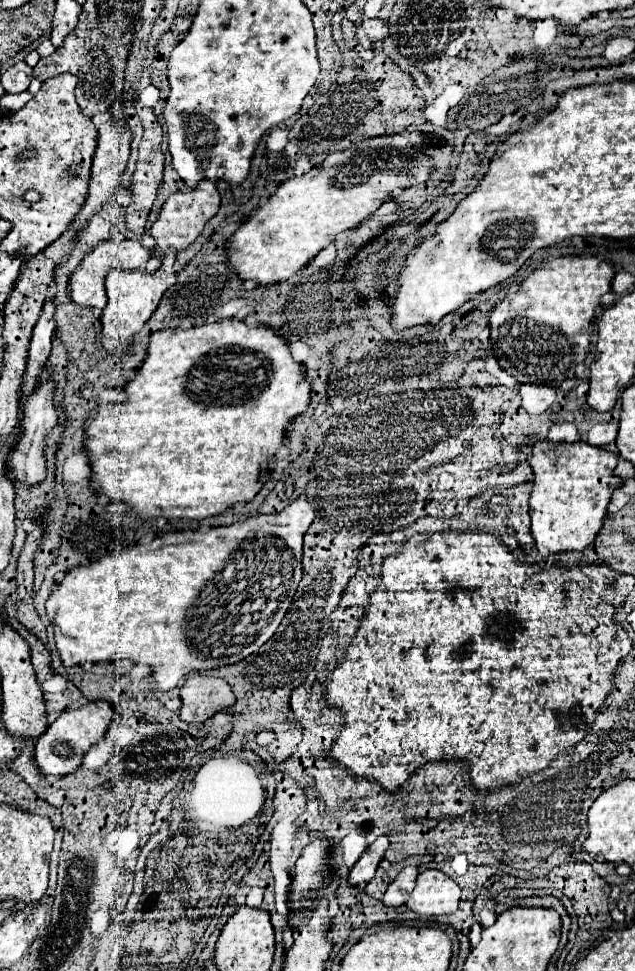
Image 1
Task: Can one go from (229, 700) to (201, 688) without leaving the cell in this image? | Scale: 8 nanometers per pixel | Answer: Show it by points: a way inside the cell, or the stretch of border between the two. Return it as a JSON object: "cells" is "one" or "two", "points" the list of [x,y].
{"cells":"one","points":[[222,690]]}

